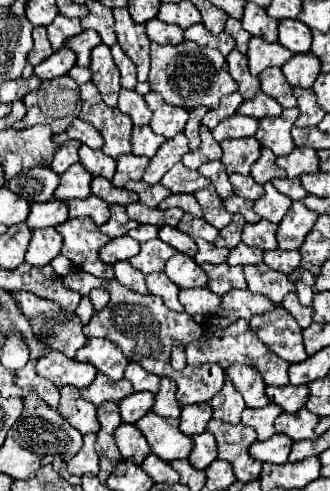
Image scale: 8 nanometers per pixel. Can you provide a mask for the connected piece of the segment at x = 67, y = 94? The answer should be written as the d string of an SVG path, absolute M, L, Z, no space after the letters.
M68 75L42 81L42 85L24 97L28 109L26 117L18 121L16 129L34 125L50 125L54 133L66 129L80 113L80 91L78 83Z

